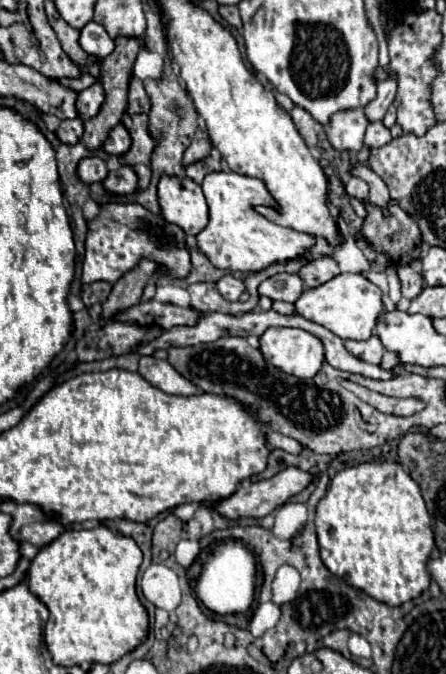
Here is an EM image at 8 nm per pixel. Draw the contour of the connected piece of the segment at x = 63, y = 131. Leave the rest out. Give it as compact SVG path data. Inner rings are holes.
M72 119L72 121L62 121L60 127L56 129L56 137L64 145L76 145L84 133L84 123L82 119Z

